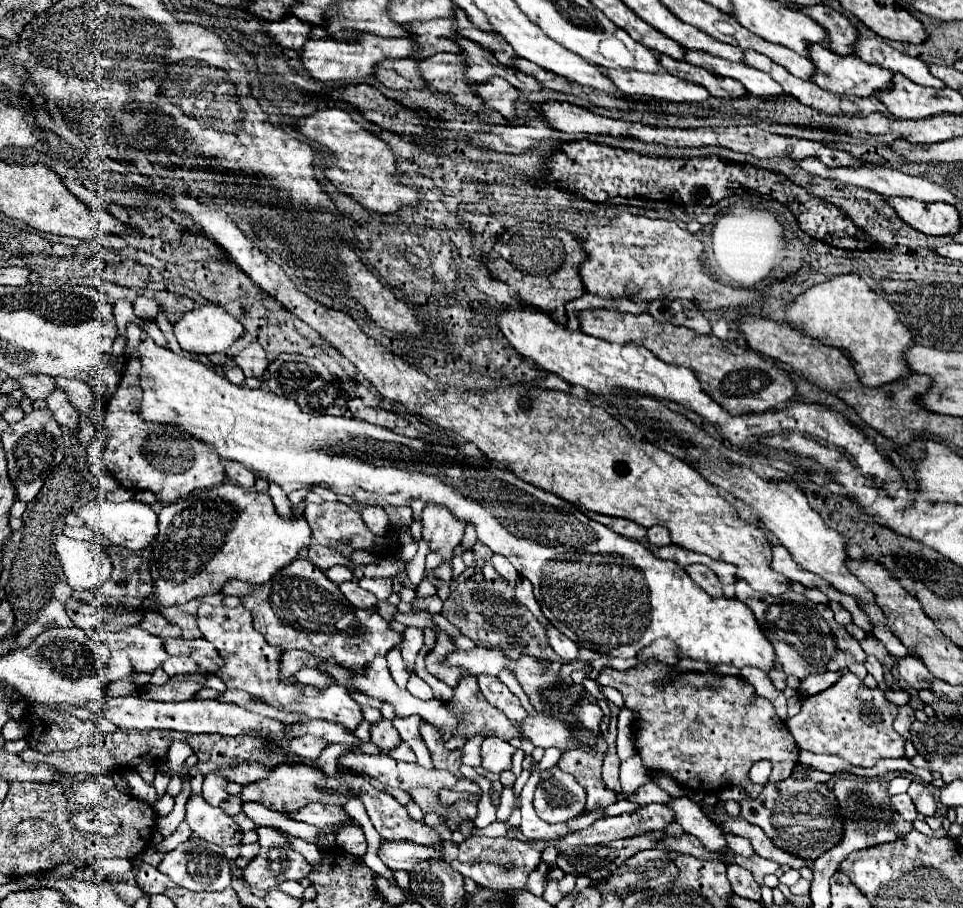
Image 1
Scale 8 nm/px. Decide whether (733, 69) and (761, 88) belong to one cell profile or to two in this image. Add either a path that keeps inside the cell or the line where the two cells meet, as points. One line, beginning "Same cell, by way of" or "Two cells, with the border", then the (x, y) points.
Same cell, by way of (749, 73)

